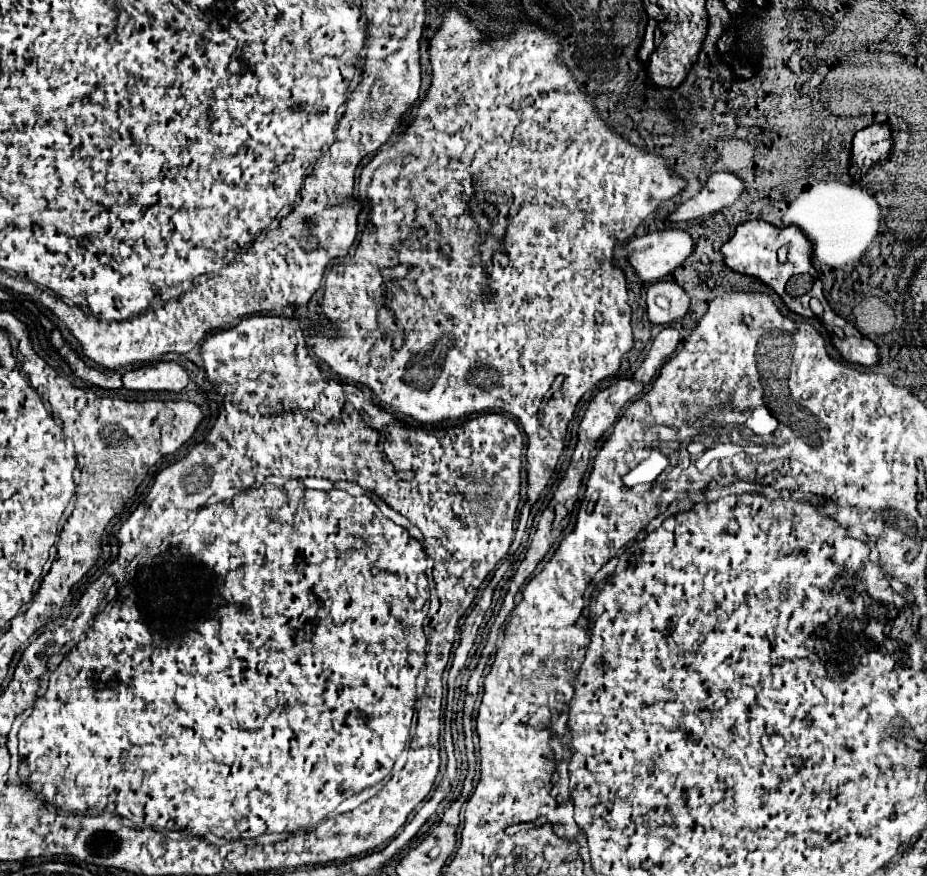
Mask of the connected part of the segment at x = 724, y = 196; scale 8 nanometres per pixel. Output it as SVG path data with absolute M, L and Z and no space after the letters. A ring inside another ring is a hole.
M711 173L703 189L693 199L679 205L677 211L669 215L669 221L673 223L691 221L703 215L717 213L723 207L733 205L743 193L743 189L745 189L745 183L733 173Z

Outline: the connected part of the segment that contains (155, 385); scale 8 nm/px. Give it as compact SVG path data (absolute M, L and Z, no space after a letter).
M161 361L123 373L123 387L129 391L183 391L189 376L175 361Z

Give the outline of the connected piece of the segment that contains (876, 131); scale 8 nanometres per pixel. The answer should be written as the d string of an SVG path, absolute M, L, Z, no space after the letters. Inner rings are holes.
M875 123L859 131L853 139L853 153L851 153L851 173L863 175L871 165L883 161L891 151L893 139L889 125Z

